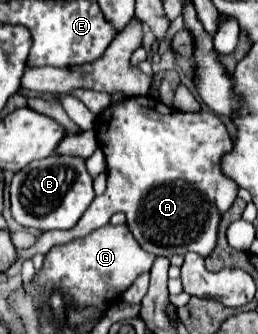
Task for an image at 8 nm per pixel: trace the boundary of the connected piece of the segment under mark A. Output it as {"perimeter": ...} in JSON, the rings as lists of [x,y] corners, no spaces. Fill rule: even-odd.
{"perimeter":[[[131,96],[119,104],[113,104],[109,106],[101,116],[97,116],[99,120],[95,120],[95,134],[97,134],[97,142],[105,154],[105,160],[107,160],[107,190],[103,196],[97,196],[91,206],[87,208],[87,212],[81,216],[81,220],[71,228],[71,230],[61,230],[61,232],[43,232],[39,242],[33,246],[33,248],[27,248],[27,250],[17,250],[17,260],[27,260],[27,258],[33,258],[35,254],[47,254],[53,246],[61,246],[61,244],[69,244],[73,242],[75,238],[83,238],[87,236],[89,232],[105,226],[109,222],[109,218],[115,214],[115,212],[125,212],[127,216],[127,226],[131,230],[131,234],[137,238],[137,242],[141,244],[141,248],[145,248],[147,252],[155,254],[155,256],[173,256],[173,254],[185,254],[185,252],[197,252],[201,256],[207,256],[213,248],[215,248],[215,240],[217,240],[217,224],[223,216],[225,210],[229,210],[229,206],[233,204],[233,200],[237,198],[237,184],[233,184],[233,180],[229,180],[223,172],[221,172],[221,156],[225,156],[225,152],[229,152],[229,148],[233,148],[233,140],[225,128],[225,124],[219,120],[219,116],[215,116],[213,112],[177,112],[177,110],[171,110],[167,106],[163,106],[159,100],[151,100],[149,96]]]}

